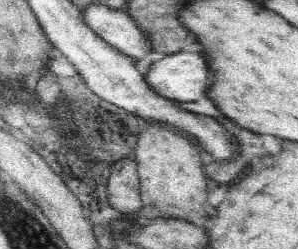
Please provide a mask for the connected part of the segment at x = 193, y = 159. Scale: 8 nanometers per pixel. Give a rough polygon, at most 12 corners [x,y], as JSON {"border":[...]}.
{"border":[[150,124],[134,149],[139,195],[179,220],[206,218],[200,149]]}

